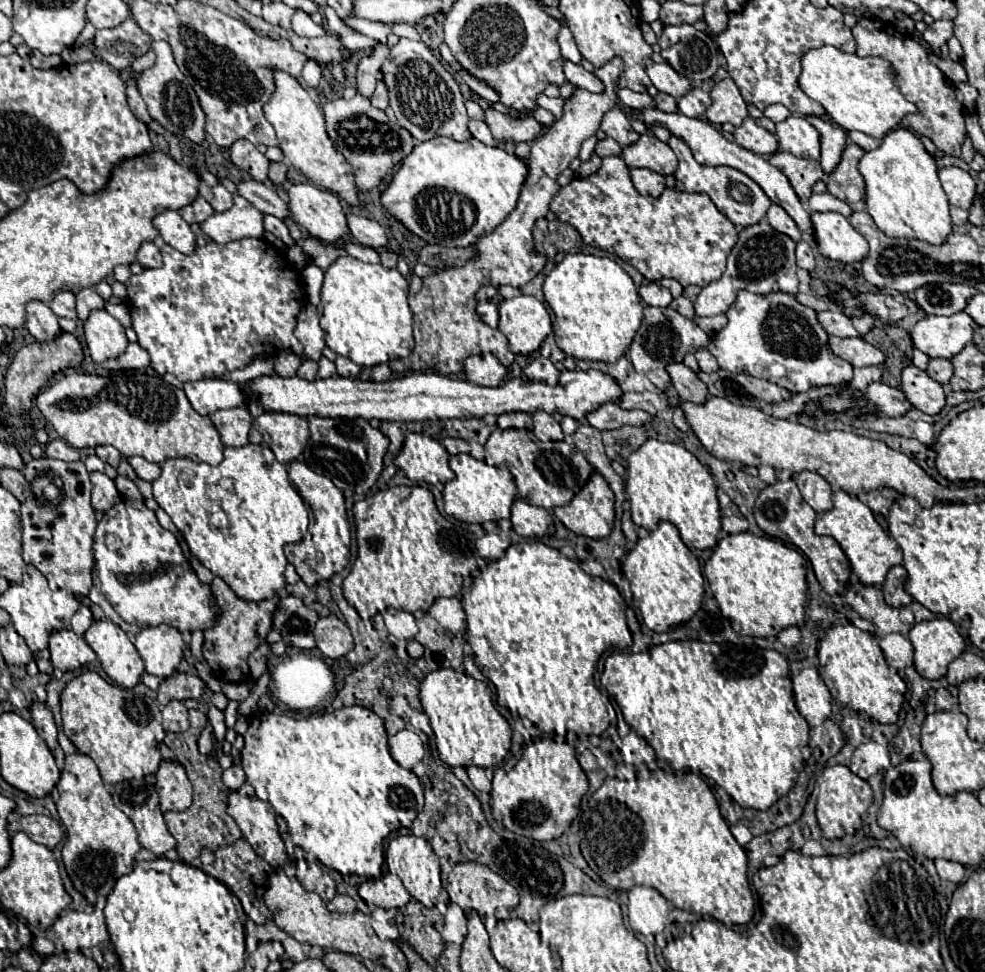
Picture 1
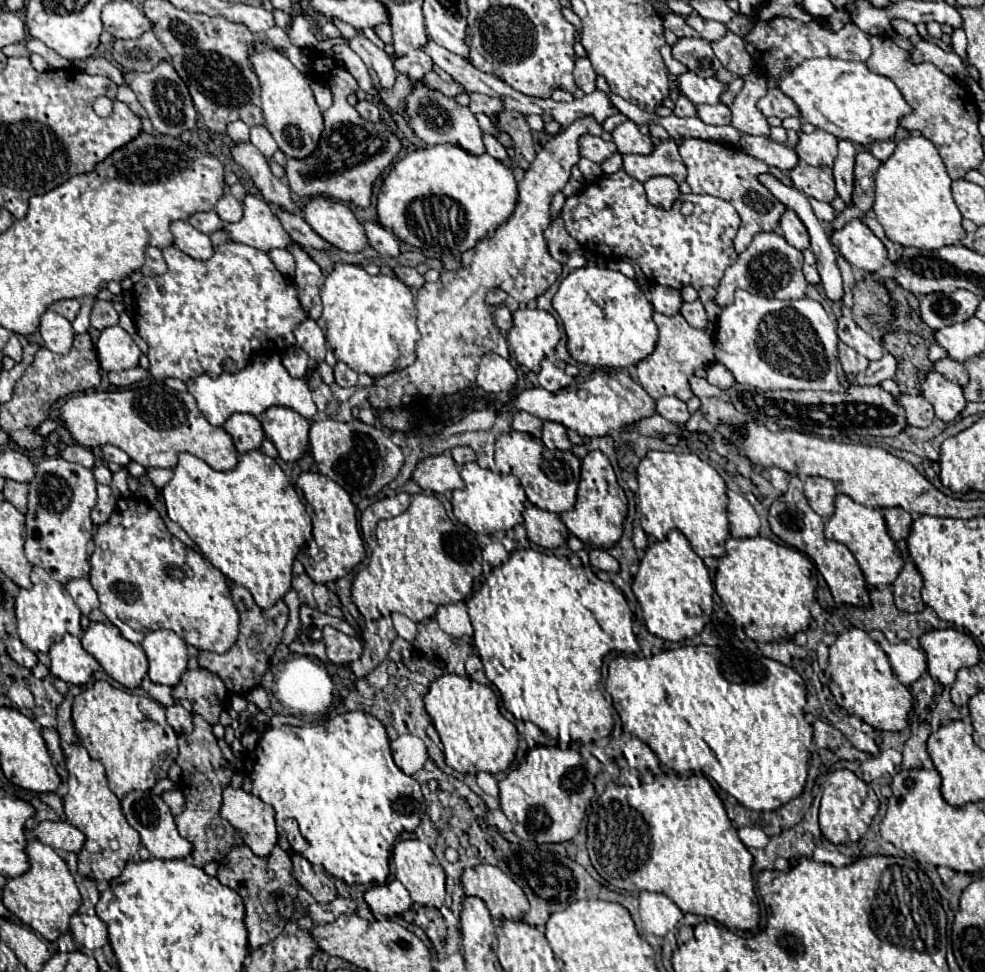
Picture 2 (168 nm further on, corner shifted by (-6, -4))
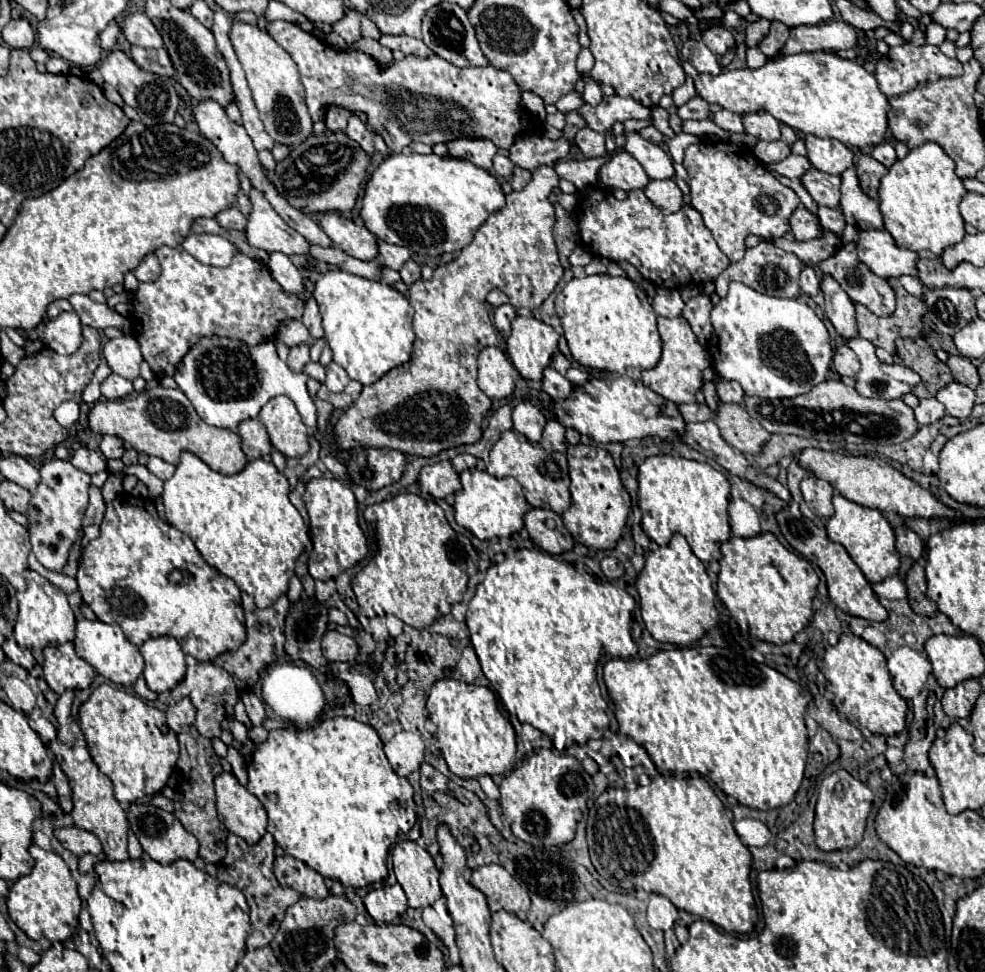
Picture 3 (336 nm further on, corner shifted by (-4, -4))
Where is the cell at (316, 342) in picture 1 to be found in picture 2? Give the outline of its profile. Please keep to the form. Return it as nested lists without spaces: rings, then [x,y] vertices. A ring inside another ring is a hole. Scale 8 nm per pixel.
[[[306,319],[304,323],[298,325],[298,329],[294,331],[296,335],[296,343],[308,353],[308,357],[314,363],[322,363],[326,357],[326,337],[324,331],[320,329],[320,325],[314,319]]]

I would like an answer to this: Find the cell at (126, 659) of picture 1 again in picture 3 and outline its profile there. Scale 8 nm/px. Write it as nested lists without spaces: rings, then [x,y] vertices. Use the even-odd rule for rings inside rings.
[[[80,619],[76,623],[74,647],[76,647],[76,653],[84,661],[88,661],[100,675],[104,675],[112,683],[134,685],[134,681],[138,679],[138,675],[142,675],[144,659],[142,659],[138,647],[126,639],[126,635],[122,633],[122,629],[118,625],[108,625],[108,623],[102,623],[98,619],[94,619],[94,621]]]

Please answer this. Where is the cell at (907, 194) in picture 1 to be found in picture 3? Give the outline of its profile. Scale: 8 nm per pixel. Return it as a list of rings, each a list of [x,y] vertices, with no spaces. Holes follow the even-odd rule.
[[[924,143],[912,149],[906,159],[896,161],[882,177],[878,195],[884,227],[896,239],[898,247],[940,255],[966,235],[964,219],[958,209],[966,193],[962,179],[954,173],[952,157],[938,143]]]

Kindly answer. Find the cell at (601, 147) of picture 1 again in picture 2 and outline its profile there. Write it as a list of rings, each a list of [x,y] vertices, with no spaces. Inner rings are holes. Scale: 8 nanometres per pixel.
[[[582,135],[582,139],[580,139],[580,155],[594,163],[602,163],[604,159],[612,157],[616,151],[618,151],[616,145],[612,141],[604,141],[602,137]]]

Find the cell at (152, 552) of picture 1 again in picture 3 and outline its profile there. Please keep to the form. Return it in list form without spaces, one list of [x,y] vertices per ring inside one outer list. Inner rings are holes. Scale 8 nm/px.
[[[122,491],[108,505],[104,521],[100,523],[100,537],[88,543],[76,581],[84,603],[96,617],[108,625],[116,623],[134,645],[142,645],[152,637],[170,635],[180,643],[186,655],[198,661],[214,661],[226,651],[236,651],[246,641],[240,589],[232,579],[202,559],[188,535],[160,519],[152,499],[134,497]]]

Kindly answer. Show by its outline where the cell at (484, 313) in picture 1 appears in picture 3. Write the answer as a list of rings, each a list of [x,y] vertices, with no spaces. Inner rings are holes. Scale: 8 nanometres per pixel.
[[[500,305],[496,309],[496,313],[494,313],[494,325],[496,325],[496,329],[500,331],[500,335],[504,339],[510,335],[510,329],[512,329],[510,325],[512,325],[512,321],[514,321],[516,315],[518,313],[516,313],[516,309],[512,305]]]

